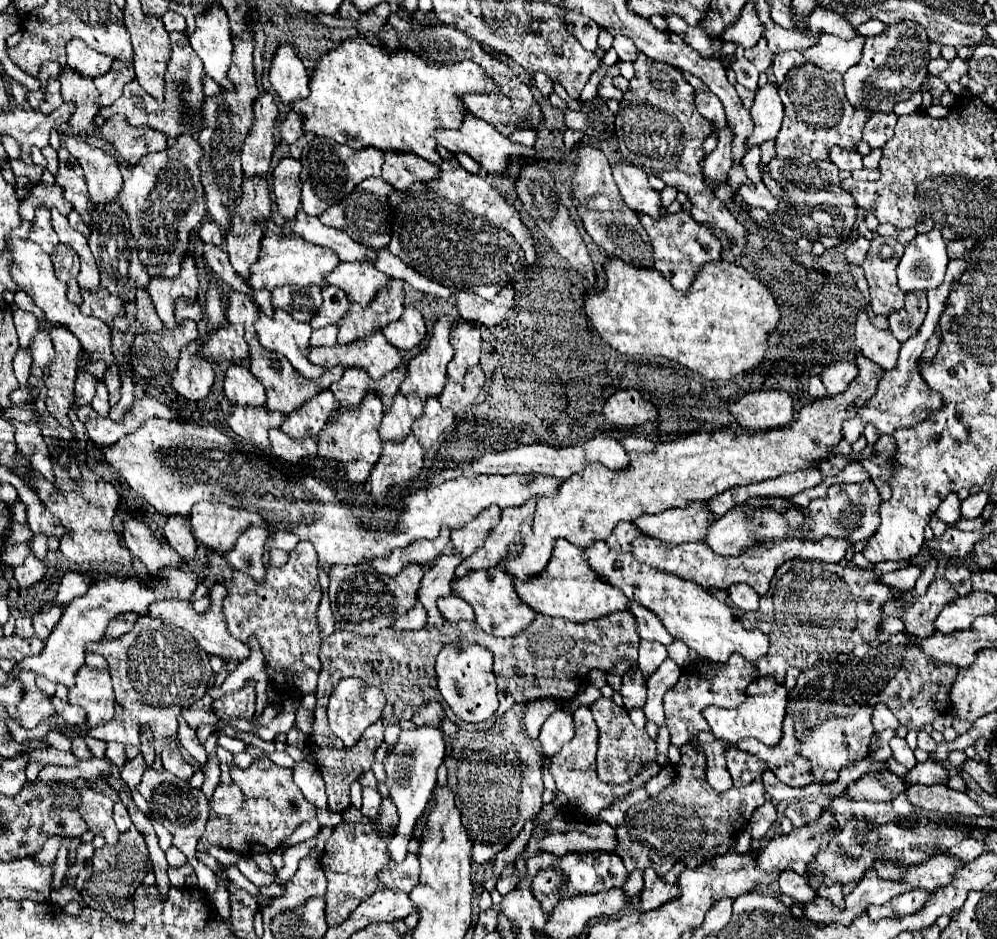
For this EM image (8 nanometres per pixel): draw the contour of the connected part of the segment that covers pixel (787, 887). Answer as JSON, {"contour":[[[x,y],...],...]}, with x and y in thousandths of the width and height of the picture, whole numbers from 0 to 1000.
{"contour":[[[786,928],[780,940],[782,940],[782,949],[786,953],[792,953],[798,962],[808,962],[810,957],[818,955],[818,951],[810,945],[810,938],[804,932],[798,932],[796,928]]]}

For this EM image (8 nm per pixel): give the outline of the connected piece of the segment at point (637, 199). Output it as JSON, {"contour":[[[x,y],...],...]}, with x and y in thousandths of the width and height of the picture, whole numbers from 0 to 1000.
{"contour":[[[618,171],[614,174],[614,184],[624,206],[624,212],[632,223],[654,231],[662,229],[662,208],[650,199],[650,186],[646,182],[642,182],[634,174]]]}

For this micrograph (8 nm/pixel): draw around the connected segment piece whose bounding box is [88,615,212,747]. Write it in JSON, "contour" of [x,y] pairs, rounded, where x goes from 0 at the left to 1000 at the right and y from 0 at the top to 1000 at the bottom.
{"contour":[[[148,655],[140,657],[140,670],[134,670],[116,681],[102,681],[98,685],[90,685],[88,693],[94,693],[108,704],[108,712],[114,725],[116,749],[122,753],[122,759],[118,759],[112,770],[88,778],[88,783],[106,791],[116,789],[122,793],[138,796],[142,772],[152,774],[156,787],[177,783],[183,755],[191,753],[207,738],[207,727],[213,721],[211,700],[205,698],[205,691],[189,672],[173,668]]]}

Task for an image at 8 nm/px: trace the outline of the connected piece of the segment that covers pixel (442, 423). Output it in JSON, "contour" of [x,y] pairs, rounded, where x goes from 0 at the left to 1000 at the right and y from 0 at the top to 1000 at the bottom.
{"contour":[[[429,423],[423,442],[413,453],[413,459],[421,468],[423,476],[431,478],[433,472],[441,465],[441,461],[449,453],[453,453],[453,448],[455,448],[455,440],[451,436],[443,436],[439,423]]]}

